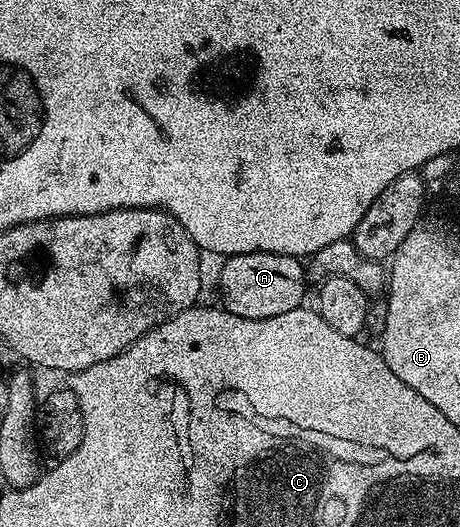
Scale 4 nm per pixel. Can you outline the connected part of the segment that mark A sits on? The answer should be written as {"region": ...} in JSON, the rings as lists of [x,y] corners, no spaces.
{"region":[[[247,252],[231,254],[224,259],[221,275],[217,278],[217,286],[221,289],[220,305],[235,316],[243,316],[247,320],[267,320],[271,316],[283,316],[292,310],[302,309],[305,298],[305,282],[307,270],[302,259],[293,258],[290,254],[272,254],[271,252]]]}

